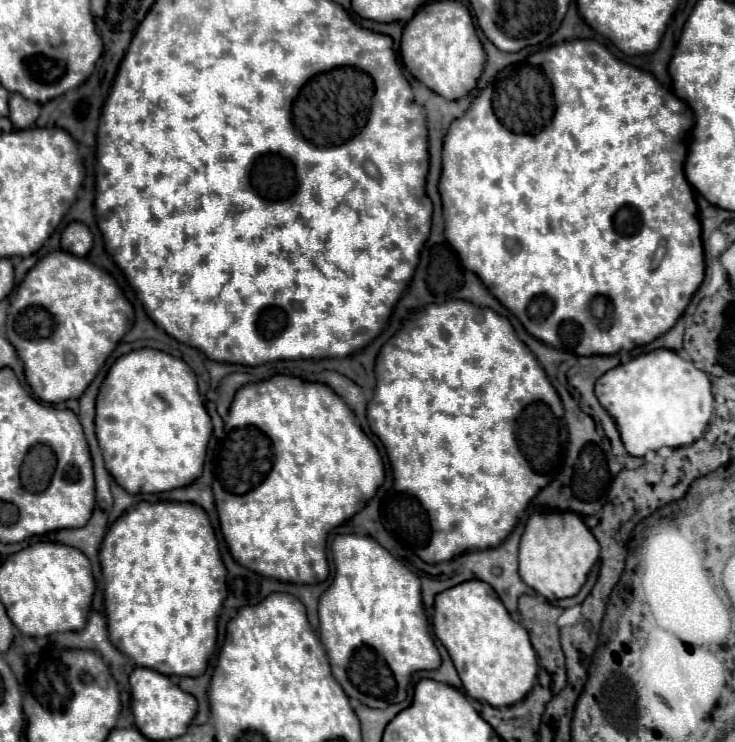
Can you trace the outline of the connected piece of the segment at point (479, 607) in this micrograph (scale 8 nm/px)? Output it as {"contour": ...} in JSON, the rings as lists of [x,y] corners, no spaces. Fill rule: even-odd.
{"contour":[[[471,579],[441,591],[435,597],[433,629],[449,651],[463,689],[471,699],[503,707],[521,701],[533,687],[537,677],[537,655],[529,635],[511,619],[489,583]]]}

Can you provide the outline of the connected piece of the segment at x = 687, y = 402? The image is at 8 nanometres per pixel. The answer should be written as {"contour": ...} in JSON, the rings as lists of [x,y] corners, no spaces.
{"contour":[[[655,349],[609,369],[597,379],[595,395],[615,419],[627,453],[635,457],[643,457],[649,449],[691,445],[713,415],[709,377],[669,349]]]}

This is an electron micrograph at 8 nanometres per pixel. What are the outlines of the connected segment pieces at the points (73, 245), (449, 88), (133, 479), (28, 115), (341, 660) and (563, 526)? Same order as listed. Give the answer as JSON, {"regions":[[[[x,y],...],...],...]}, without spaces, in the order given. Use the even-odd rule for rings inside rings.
{"regions":[[[[73,221],[61,233],[61,249],[69,251],[77,257],[85,257],[89,253],[91,245],[93,245],[93,237],[91,237],[91,231],[87,229],[85,223]]],[[[431,1],[427,5],[423,5],[403,29],[401,59],[403,59],[403,65],[407,67],[407,71],[417,81],[421,81],[431,91],[435,91],[437,95],[451,99],[451,101],[467,95],[477,85],[477,79],[485,65],[485,51],[483,51],[483,45],[475,33],[475,25],[473,25],[473,17],[471,17],[469,9],[457,1]]],[[[137,349],[121,355],[107,371],[97,395],[95,433],[107,471],[127,493],[163,493],[195,481],[203,471],[211,431],[211,419],[197,391],[195,373],[183,359],[157,349]]],[[[13,93],[9,99],[9,119],[13,121],[15,129],[29,129],[35,125],[39,117],[39,103],[23,99],[23,95]]],[[[337,535],[331,553],[335,561],[335,579],[319,599],[319,639],[325,645],[333,677],[349,697],[359,699],[367,707],[385,709],[387,705],[401,703],[407,697],[409,677],[413,671],[437,669],[441,665],[423,611],[421,581],[367,535]]],[[[535,511],[523,531],[519,545],[519,575],[539,595],[549,601],[573,597],[587,579],[599,557],[599,543],[583,519],[571,511]]]]}

